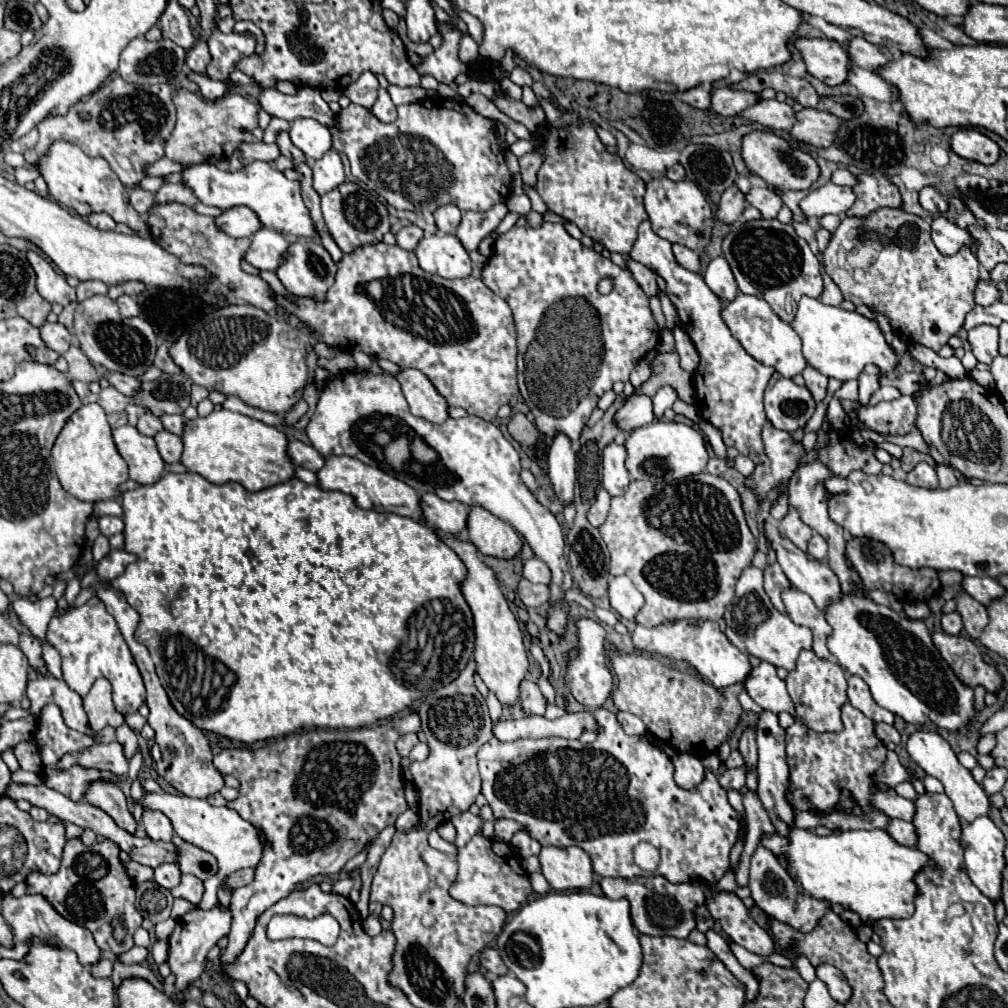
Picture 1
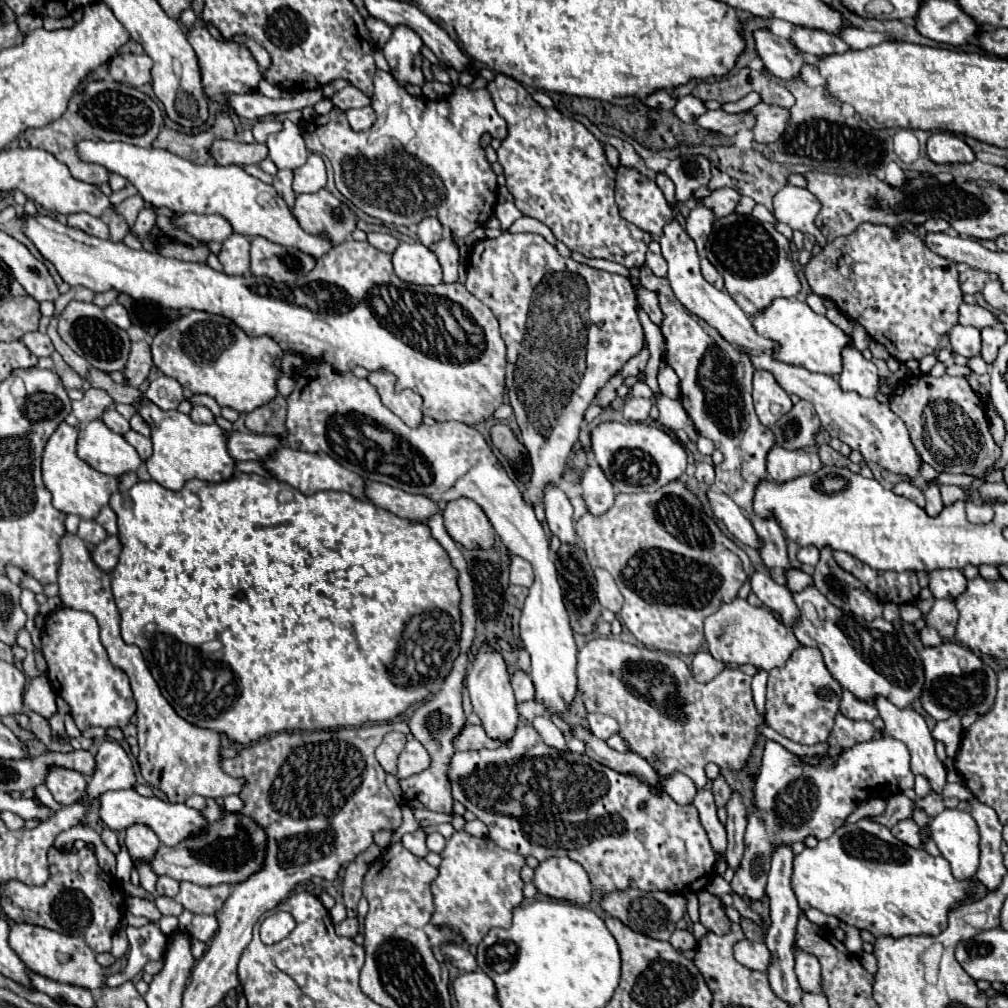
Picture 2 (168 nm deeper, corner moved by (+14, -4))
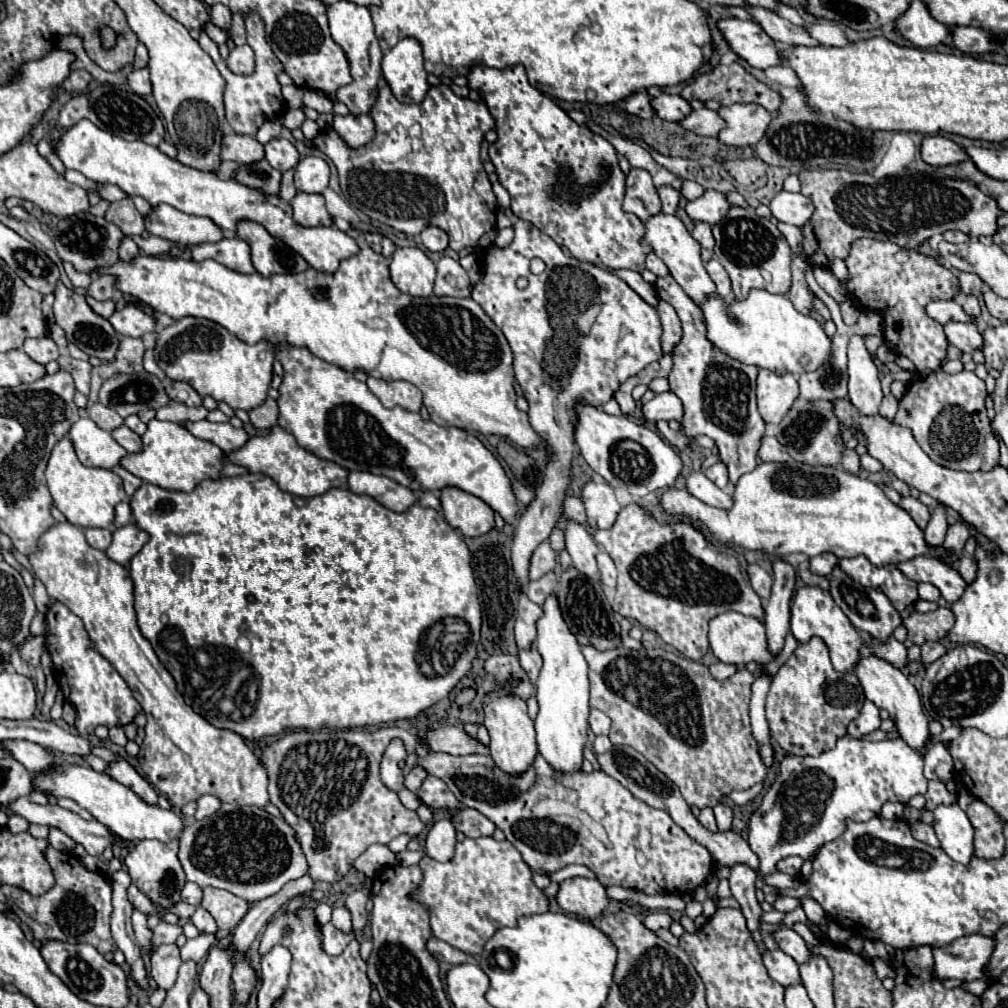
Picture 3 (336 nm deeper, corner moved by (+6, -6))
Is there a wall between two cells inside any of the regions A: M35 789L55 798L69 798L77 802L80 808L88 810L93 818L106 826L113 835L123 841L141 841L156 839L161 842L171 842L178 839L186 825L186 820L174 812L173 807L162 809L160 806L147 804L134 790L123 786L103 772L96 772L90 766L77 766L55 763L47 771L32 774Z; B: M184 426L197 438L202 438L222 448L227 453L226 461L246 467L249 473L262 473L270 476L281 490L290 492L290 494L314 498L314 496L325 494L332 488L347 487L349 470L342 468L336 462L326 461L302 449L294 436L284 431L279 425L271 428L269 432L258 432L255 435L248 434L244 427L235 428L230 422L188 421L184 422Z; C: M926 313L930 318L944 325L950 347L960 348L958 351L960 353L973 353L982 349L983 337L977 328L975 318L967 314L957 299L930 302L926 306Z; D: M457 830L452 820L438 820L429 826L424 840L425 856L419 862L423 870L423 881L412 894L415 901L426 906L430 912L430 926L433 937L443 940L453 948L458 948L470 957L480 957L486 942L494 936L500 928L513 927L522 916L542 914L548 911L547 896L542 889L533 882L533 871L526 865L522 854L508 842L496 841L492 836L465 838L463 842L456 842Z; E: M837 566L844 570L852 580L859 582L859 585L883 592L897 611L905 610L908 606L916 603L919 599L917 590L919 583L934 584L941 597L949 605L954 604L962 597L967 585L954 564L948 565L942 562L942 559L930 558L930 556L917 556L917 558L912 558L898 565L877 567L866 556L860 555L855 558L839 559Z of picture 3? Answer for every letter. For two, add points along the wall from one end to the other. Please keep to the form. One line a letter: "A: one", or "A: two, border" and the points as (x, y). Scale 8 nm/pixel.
A: one
B: two, border (252, 435), (242, 447), (227, 454)
C: two, border (974, 321), (962, 322), (952, 320), (944, 325)
D: two, border (457, 843), (454, 847), (453, 856), (446, 861), (438, 861), (429, 855), (425, 855)
E: two, border (897, 565), (907, 577), (919, 582)

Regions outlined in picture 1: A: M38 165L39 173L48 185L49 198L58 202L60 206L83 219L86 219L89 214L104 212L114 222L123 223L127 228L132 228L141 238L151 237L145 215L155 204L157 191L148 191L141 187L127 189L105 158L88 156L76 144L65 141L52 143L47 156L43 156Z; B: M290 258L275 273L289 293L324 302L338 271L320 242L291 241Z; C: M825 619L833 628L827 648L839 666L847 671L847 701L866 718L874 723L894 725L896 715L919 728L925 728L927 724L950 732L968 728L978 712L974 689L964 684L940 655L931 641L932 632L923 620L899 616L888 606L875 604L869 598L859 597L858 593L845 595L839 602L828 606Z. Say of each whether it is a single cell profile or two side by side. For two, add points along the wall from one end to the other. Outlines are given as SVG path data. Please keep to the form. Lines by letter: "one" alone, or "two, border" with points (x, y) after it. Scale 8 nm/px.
A: two, border (130, 190), (128, 198), (131, 205), (144, 217)
B: one
C: two, border (847, 673), (859, 675), (867, 685), (873, 699), (881, 707), (895, 714)

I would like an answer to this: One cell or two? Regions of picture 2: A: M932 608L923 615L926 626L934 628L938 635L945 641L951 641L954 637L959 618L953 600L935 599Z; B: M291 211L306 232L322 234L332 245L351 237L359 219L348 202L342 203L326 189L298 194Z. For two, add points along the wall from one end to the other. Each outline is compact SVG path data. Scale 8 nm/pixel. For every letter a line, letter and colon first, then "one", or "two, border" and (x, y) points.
A: one
B: one

